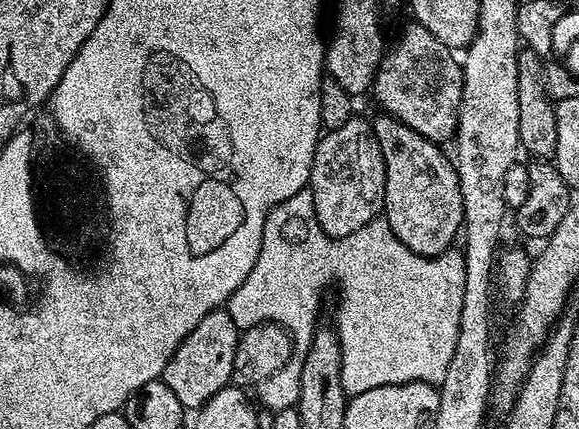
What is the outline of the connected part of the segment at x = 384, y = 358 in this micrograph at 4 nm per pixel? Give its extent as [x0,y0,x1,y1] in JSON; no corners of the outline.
[226,189,466,397]

